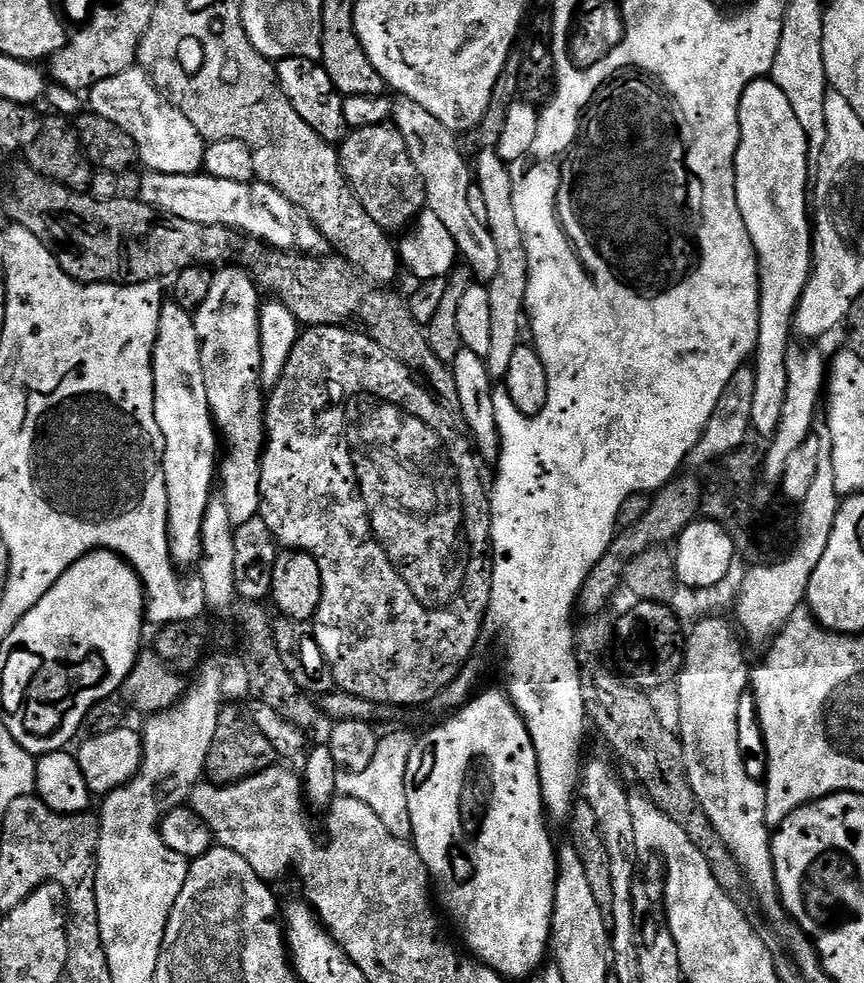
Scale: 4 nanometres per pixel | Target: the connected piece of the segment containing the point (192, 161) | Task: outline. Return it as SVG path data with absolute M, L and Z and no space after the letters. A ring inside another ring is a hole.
M139 66L127 68L114 78L91 85L86 93L87 103L95 115L122 126L130 138L134 138L139 163L145 169L162 174L195 176L204 167L206 141L194 130L194 122L182 114L160 93L148 73Z

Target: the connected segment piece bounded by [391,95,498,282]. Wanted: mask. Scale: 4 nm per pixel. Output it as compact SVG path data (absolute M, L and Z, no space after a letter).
M402 95L392 100L391 123L405 139L406 150L421 176L425 186L427 211L438 214L446 230L450 230L450 238L454 238L459 259L472 271L473 277L480 282L492 281L494 274L498 274L498 249L494 246L494 238L487 223L479 221L477 215L473 215L470 210L469 191L474 184L474 176L469 161L468 164L464 161L465 153L457 133L442 126L442 122L438 122L430 110Z

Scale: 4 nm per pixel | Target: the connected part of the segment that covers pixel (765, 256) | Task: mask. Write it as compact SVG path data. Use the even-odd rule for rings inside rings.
M771 78L752 80L738 106L740 141L736 151L736 201L746 222L750 242L760 264L760 301L758 302L758 342L754 353L754 406L750 406L752 432L770 438L778 430L785 405L788 339L793 339L796 307L808 285L814 263L814 228L810 223L810 193L807 190L808 135L798 123L786 94Z

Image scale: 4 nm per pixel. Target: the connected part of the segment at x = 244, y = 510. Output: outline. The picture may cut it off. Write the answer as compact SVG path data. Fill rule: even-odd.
M227 265L217 269L210 276L210 280L211 284L210 288L207 290L206 299L204 299L204 302L202 302L202 306L196 309L193 315L193 320L195 322L196 333L198 333L198 338L200 340L202 372L203 378L205 379L208 408L212 412L213 423L216 425L217 431L222 439L223 454L225 452L224 461L221 459L218 464L218 492L223 499L224 505L226 506L226 514L230 516L230 522L233 524L233 526L239 526L245 524L246 522L250 522L250 518L260 515L260 462L264 459L264 447L267 439L267 428L264 424L266 398L264 393L262 394L260 390L260 388L262 389L262 377L260 375L260 368L262 366L260 344L260 310L262 306L262 299L260 300L258 296L260 295L260 290L258 287L256 287L255 280L253 280L252 276L249 275L244 268L237 265Z

